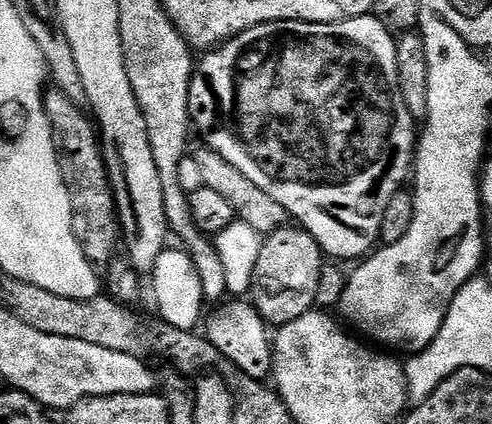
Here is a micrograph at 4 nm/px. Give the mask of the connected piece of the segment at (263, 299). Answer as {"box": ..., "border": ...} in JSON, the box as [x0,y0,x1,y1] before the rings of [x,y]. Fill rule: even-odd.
{"box":[249,226,324,326],"border":[[[288,226],[270,233],[257,258],[257,270],[253,272],[249,293],[249,300],[259,311],[260,318],[268,325],[282,326],[312,311],[324,263],[322,246],[304,228]]]}

